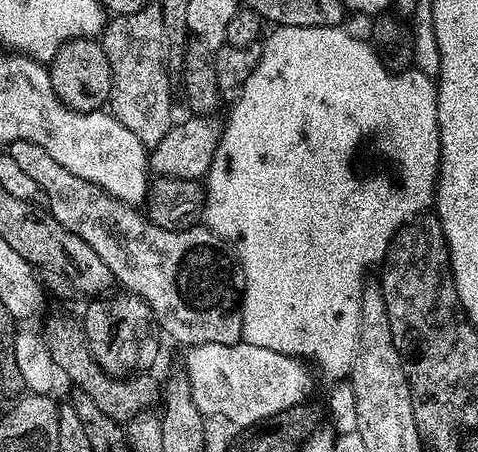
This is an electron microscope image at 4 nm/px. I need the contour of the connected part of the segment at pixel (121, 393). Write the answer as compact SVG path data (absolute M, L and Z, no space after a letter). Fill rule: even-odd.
M53 317L43 328L43 336L47 347L51 351L51 359L67 371L70 386L89 396L91 403L103 411L111 419L122 423L129 421L135 415L152 410L153 404L160 402L163 397L163 385L159 380L149 377L153 375L130 375L127 377L113 377L101 367L91 355L89 344L85 338L84 328L79 327L69 317Z

